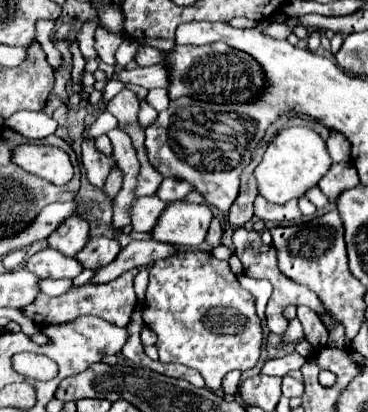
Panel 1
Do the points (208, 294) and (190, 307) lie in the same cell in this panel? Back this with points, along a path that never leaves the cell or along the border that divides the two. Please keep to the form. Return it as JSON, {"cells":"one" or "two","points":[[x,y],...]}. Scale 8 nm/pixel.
{"cells":"one","points":[[199,299]]}

